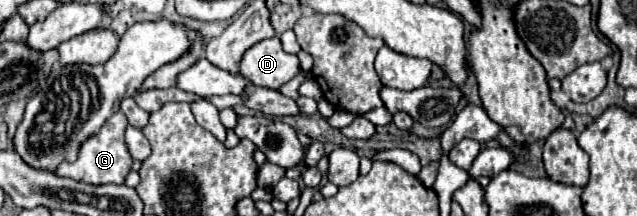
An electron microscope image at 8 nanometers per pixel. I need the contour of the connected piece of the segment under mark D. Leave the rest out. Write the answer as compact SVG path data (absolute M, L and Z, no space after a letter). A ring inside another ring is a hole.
M277 36L261 40L255 46L251 46L243 54L239 70L239 74L251 80L255 86L271 90L279 90L299 72L301 72L299 58L295 54L287 54L281 48L281 40Z

